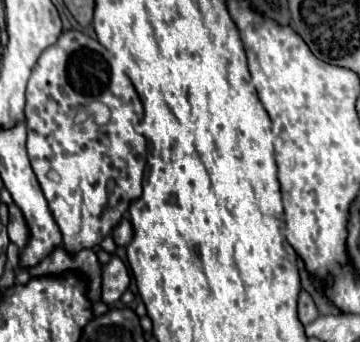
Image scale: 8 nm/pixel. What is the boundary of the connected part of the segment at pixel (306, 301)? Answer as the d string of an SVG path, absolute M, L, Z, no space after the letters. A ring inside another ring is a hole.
M301 290L301 294L299 294L299 320L303 324L309 324L317 316L319 316L319 312L317 312L317 306L315 306L311 294L307 290Z

